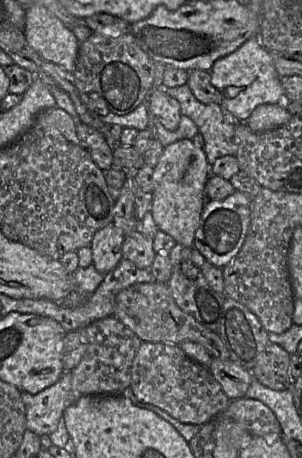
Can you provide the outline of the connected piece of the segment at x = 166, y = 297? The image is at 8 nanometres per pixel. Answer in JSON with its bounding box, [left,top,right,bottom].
[113,283,230,361]

